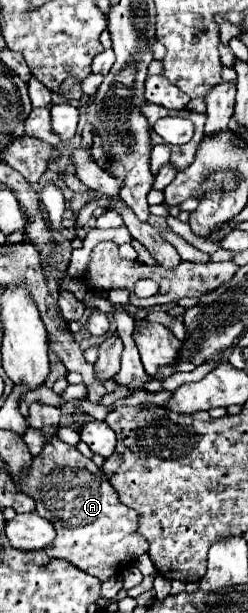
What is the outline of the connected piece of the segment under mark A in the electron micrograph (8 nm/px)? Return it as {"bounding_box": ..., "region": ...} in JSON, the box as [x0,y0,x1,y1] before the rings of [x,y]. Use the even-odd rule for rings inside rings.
{"bounding_box":[17,437,149,581],"region":[[[59,437],[33,457],[25,485],[17,487],[35,499],[37,513],[49,519],[57,531],[51,545],[45,547],[49,557],[67,559],[99,581],[117,575],[149,549],[147,541],[137,533],[139,513],[119,501],[115,487],[91,459],[83,457],[77,447],[59,441]]]}

